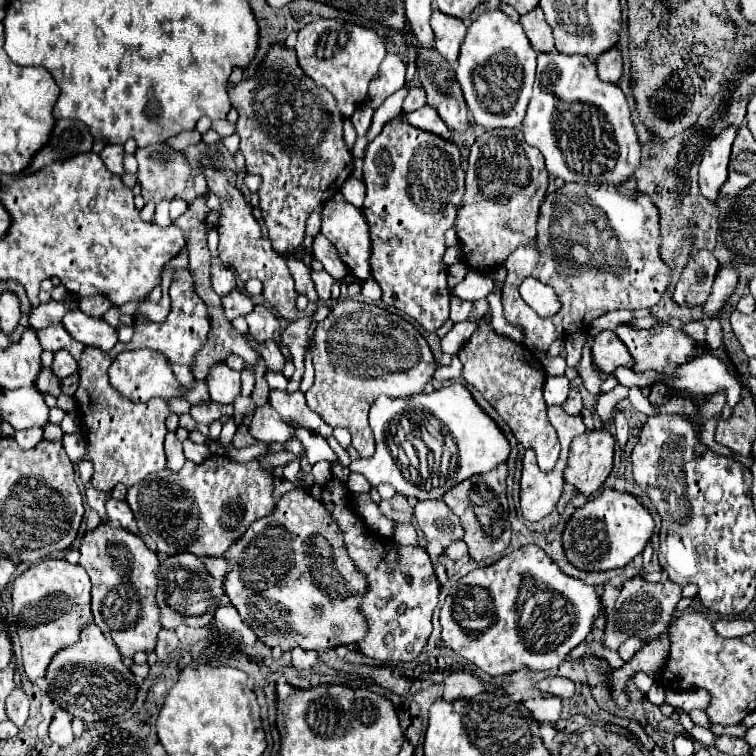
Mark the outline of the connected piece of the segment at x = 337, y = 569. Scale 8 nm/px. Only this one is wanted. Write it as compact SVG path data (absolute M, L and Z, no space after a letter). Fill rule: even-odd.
M293 489L283 495L271 515L251 523L245 535L237 539L233 547L229 547L225 561L229 569L223 581L223 589L231 599L231 605L239 611L243 623L247 623L267 647L281 647L283 651L291 651L295 647L327 651L339 645L349 645L349 635L365 635L367 623L363 613L357 609L357 601L365 591L365 579L357 577L361 573L353 569L355 565L347 557L341 531L331 513L325 511L323 503L313 499L307 491ZM305 545L315 547L311 553L307 553Z

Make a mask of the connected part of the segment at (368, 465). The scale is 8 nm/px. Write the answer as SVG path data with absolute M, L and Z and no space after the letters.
M377 419L377 435L375 435L375 453L369 459L357 459L351 461L349 471L361 473L369 479L369 483L375 487L379 483L389 483L395 487L397 493L405 497L416 497L418 500L427 500L427 491L411 481L407 481L399 467L395 465L389 447L385 439L385 419Z

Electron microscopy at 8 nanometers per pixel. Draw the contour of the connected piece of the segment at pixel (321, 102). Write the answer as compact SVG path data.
M273 45L269 57L265 59L265 73L257 73L251 79L241 81L239 85L229 85L229 97L231 105L239 111L237 121L237 133L241 137L239 151L245 157L245 169L247 173L261 177L259 187L259 207L263 211L263 221L267 225L267 235L279 255L285 255L285 261L289 263L289 273L293 275L295 287L299 295L307 295L309 301L317 301L317 293L313 289L311 271L309 267L297 259L297 253L301 251L303 239L305 239L305 221L307 217L321 207L325 201L329 201L347 177L353 171L353 155L345 145L343 139L343 115L337 111L337 103L333 95L325 89L317 89L315 83L301 71L295 51L287 49L285 45Z

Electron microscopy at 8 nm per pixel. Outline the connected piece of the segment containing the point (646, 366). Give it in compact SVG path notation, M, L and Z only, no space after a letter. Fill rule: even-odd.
M623 323L623 325L617 327L615 333L623 341L623 345L629 349L629 353L631 353L631 357L635 361L633 363L633 371L635 373L655 371L659 377L675 377L677 367L681 367L683 363L689 363L695 357L701 357L705 353L713 353L721 361L731 363L731 357L729 357L727 349L709 349L707 345L699 345L683 329L675 329L671 325L655 325L651 329L631 329L629 325Z

